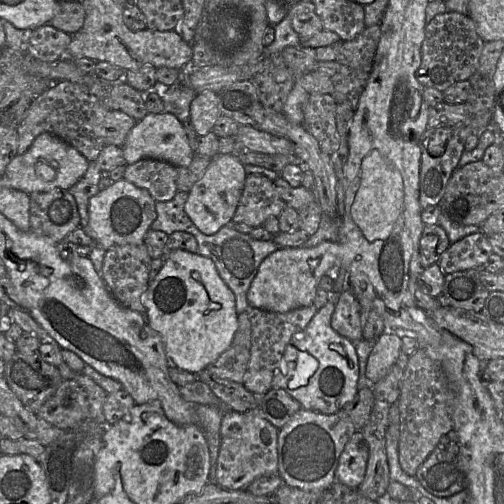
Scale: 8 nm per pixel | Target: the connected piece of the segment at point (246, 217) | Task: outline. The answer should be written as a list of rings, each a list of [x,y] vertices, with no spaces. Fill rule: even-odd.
[[[248,174],[232,222],[263,226],[267,218],[278,217],[285,206],[271,179],[260,174]]]

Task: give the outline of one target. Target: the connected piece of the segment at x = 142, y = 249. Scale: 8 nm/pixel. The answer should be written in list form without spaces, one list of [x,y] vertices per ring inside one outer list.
[[[144,243],[115,245],[105,251],[100,274],[107,289],[120,305],[139,312],[145,317],[146,309],[143,305],[143,294],[149,286],[151,260],[152,257]]]

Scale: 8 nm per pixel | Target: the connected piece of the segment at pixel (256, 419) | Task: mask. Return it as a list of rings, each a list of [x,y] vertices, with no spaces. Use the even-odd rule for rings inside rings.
[[[258,410],[244,413],[224,411],[220,426],[216,484],[228,490],[245,490],[256,479],[278,475],[278,435],[279,429]]]

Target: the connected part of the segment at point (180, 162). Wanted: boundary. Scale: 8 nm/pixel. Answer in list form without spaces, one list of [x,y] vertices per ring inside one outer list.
[[[168,112],[147,113],[143,119],[137,121],[129,132],[122,149],[126,164],[132,164],[144,158],[153,158],[177,167],[186,167],[191,164],[194,157],[183,123]]]

